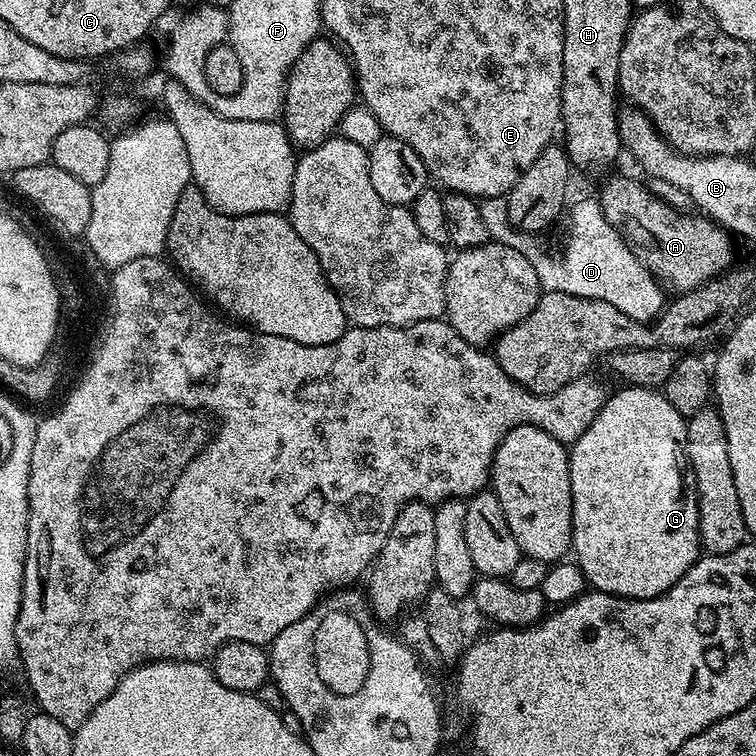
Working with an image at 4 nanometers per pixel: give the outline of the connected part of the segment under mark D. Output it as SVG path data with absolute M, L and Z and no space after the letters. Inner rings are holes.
M485 196L479 205L489 241L518 250L534 268L544 292L574 294L575 297L608 302L630 318L644 323L653 321L663 311L666 298L662 296L664 292L659 281L630 250L616 227L605 218L597 197L582 198L569 207L562 251L544 248L541 237L519 231L512 225L505 197Z

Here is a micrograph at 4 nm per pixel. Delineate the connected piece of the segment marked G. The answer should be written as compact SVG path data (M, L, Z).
M624 386L621 392L613 391L608 401L598 410L594 422L578 438L575 444L571 445L568 453L568 465L570 466L570 490L572 491L572 552L575 563L579 564L585 581L595 591L609 592L615 596L625 596L635 600L649 600L655 596L662 596L690 566L694 566L702 555L700 546L700 523L698 522L698 502L696 501L696 481L688 466L688 454L684 451L686 446L686 430L688 425L685 417L670 406L670 402L664 396L663 391L655 388L640 388Z

